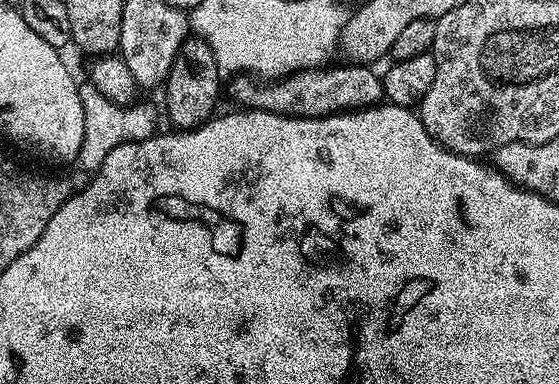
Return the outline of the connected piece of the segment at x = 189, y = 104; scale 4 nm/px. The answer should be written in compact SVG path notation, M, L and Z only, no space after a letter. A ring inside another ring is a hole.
M187 37L180 52L176 52L176 60L172 60L172 68L164 83L166 114L170 117L171 127L194 130L215 117L214 105L218 102L218 94L220 98L223 86L224 75L216 64L216 56L212 56L212 48L208 48L208 44L200 37Z

